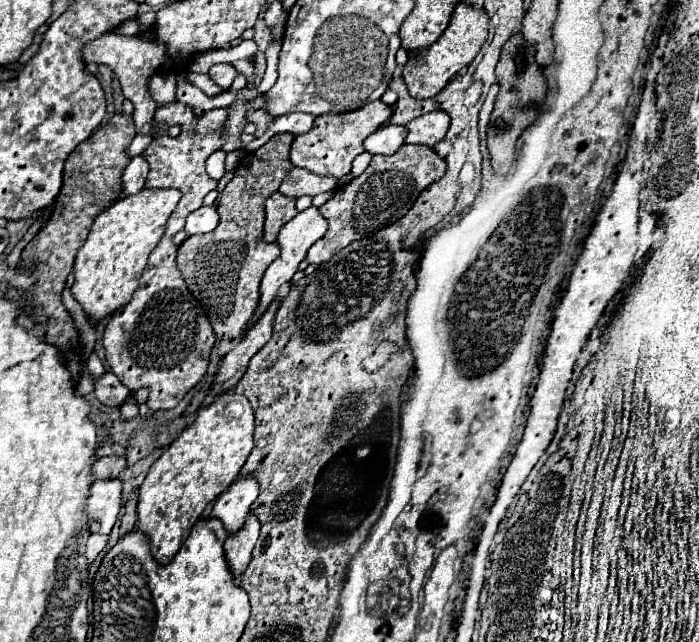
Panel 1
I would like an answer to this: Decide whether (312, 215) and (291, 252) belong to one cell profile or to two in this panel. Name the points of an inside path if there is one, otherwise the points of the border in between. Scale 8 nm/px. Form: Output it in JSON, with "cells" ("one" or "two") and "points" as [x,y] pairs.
{"cells":"one","points":[[288,250]]}

